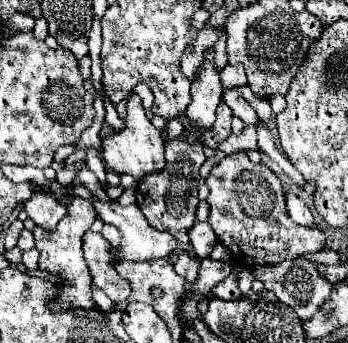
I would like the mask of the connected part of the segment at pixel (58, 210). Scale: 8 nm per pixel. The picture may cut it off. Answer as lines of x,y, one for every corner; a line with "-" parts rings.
40,190
34,192
32,198
24,204
24,210
28,212
30,220
34,220
34,224
42,226
44,230
54,230
56,224
66,216
66,206
58,204
56,198

